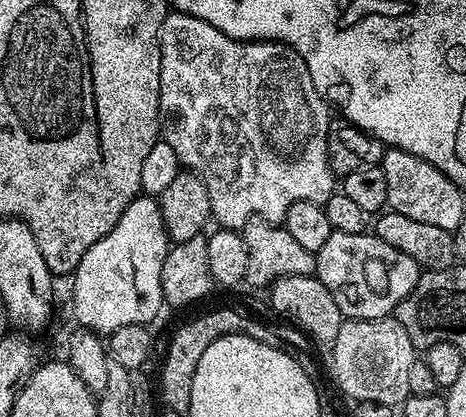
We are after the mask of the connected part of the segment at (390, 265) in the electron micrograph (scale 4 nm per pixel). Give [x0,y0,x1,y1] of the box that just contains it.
[316,231,420,319]

